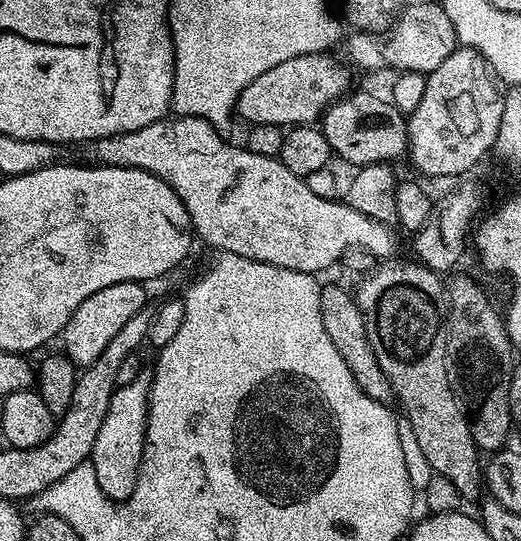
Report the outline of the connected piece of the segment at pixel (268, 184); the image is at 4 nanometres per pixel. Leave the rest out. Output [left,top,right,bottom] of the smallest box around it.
[79,115,397,273]

